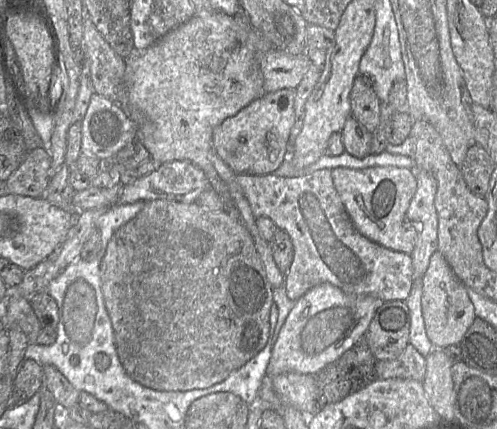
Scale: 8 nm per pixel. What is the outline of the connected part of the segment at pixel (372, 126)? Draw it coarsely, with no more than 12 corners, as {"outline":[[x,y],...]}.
{"outline":[[361,74],[349,97],[351,116],[373,135],[381,101]]}

